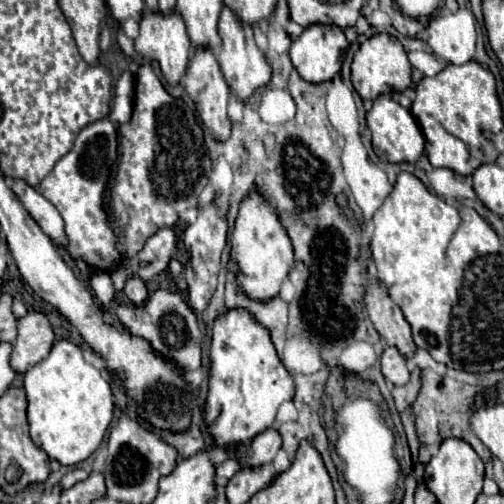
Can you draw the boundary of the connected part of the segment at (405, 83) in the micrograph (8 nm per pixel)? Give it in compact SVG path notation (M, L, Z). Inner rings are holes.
M376 33L368 41L364 41L354 55L352 85L362 99L374 101L382 93L408 89L410 87L410 71L412 71L412 65L406 57L406 51L404 51L402 43L388 33Z

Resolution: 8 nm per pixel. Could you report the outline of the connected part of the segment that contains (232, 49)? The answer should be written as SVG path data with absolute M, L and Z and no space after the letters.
M224 7L222 15L220 15L220 37L222 37L222 47L216 53L218 55L216 57L218 65L222 69L222 75L224 75L226 83L228 83L228 87L230 87L230 91L234 93L234 97L244 103L254 95L256 89L268 85L272 69L270 69L266 57L260 53L260 49L254 43L252 27L242 25L228 7Z

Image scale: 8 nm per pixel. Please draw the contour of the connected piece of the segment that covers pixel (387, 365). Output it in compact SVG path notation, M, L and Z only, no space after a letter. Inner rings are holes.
M386 347L380 361L382 361L382 373L390 383L394 383L394 385L406 385L408 383L410 371L406 367L404 355L400 355L400 351L396 347Z

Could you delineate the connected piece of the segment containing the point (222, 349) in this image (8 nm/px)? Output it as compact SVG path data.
M244 309L226 311L212 325L208 393L214 393L220 403L220 415L210 425L210 435L224 449L248 443L270 429L278 407L294 397L294 379L278 359L268 331Z

